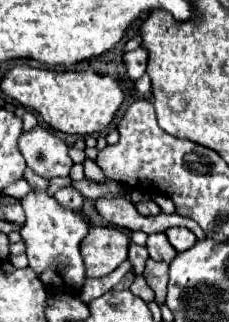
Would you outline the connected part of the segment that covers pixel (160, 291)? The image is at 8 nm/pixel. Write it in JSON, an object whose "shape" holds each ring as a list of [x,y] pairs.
{"shape":[[[147,258],[143,276],[145,276],[147,284],[155,290],[155,300],[157,300],[157,304],[161,304],[161,302],[165,300],[167,284],[169,284],[169,264],[165,264],[165,262],[155,262],[153,258]]]}

